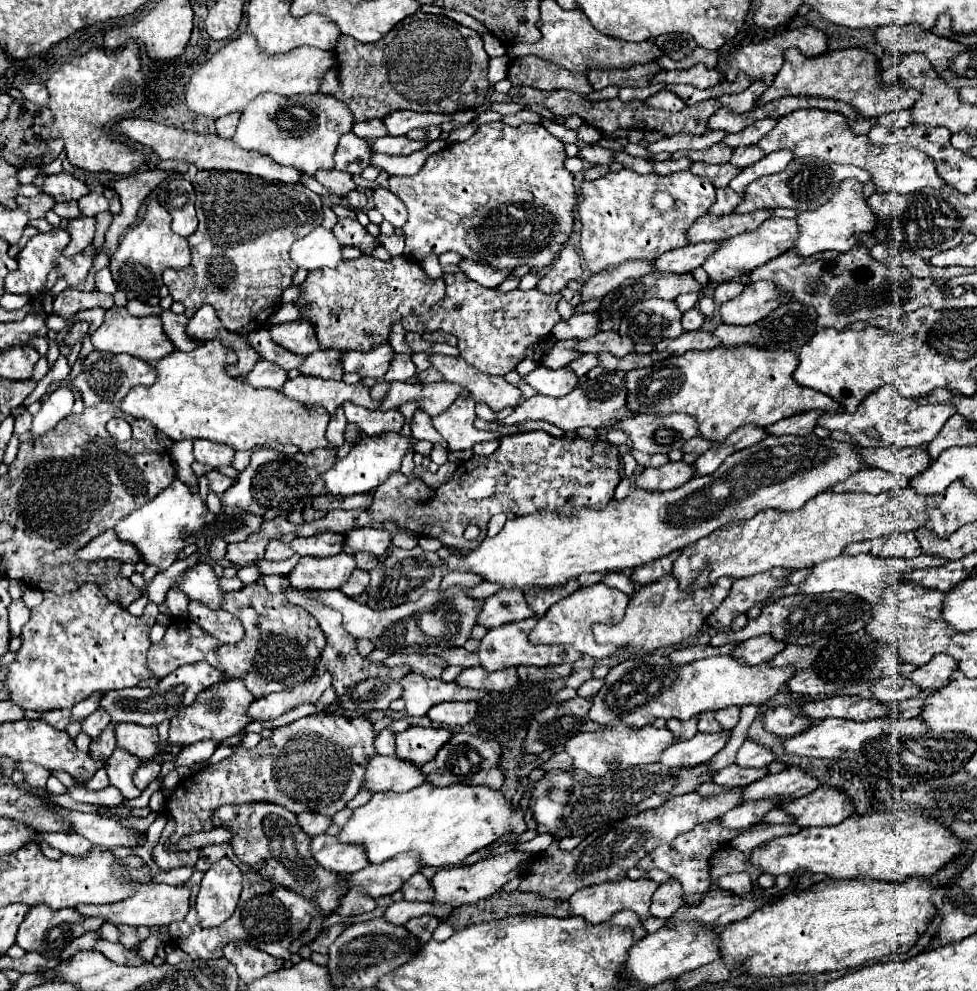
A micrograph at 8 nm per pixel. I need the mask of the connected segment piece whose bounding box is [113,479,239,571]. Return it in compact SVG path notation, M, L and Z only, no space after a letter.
M175 479L165 491L161 491L155 499L145 503L141 509L133 511L125 519L117 521L113 531L117 537L125 543L133 543L137 551L141 553L141 561L145 565L155 565L159 571L165 571L177 561L177 553L195 543L201 537L225 537L229 531L237 529L239 521L239 511L231 507L223 507L221 515L213 515L207 505L199 499L197 493L193 493L185 483Z

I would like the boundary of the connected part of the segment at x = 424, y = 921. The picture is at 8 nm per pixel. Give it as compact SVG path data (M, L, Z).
M421 915L421 917L415 917L411 921L405 923L405 929L419 941L419 943L427 943L431 939L431 933L433 929L439 925L439 919L433 917L433 915Z

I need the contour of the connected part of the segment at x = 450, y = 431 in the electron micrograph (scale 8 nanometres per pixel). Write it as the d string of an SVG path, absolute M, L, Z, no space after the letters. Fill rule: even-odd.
M461 391L457 399L447 407L443 413L433 417L433 427L441 433L441 437L447 441L449 451L463 451L471 449L475 443L497 439L491 431L477 431L473 427L475 421L475 401L469 395L469 391Z

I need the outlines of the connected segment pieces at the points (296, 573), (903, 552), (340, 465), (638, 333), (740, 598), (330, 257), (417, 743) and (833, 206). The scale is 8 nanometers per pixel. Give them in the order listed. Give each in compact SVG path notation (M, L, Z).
M337 553L325 559L301 557L297 567L289 573L289 581L295 589L339 589L355 569L355 557Z
M893 533L889 537L879 537L873 541L861 541L861 543L849 543L843 551L845 555L857 555L857 553L869 553L875 557L901 557L901 559L913 559L921 555L921 545L915 539L915 533Z
M385 433L383 437L363 437L343 459L337 459L335 465L321 475L325 481L327 493L333 497L349 497L357 493L373 491L377 485L381 485L389 473L397 471L401 467L403 455L411 449L413 437L401 437L399 433Z
M647 299L637 303L621 319L621 335L629 337L635 345L649 343L655 345L665 339L677 339L683 333L681 311L675 301Z
M773 569L765 571L761 575L737 579L729 591L729 595L723 599L723 603L707 617L707 623L715 629L727 629L731 621L755 607L759 601L767 599L767 595L781 585L787 585L787 575L791 571L785 569Z
M317 227L313 233L297 239L289 255L297 267L313 271L335 267L341 261L341 249L343 245L339 245L339 241L331 231Z
M409 727L403 733L395 735L395 757L401 761L421 767L425 761L433 759L439 747L451 737L449 729L435 727Z
M845 181L841 187L837 187L833 199L827 205L821 205L813 211L797 211L797 225L799 235L795 239L793 249L801 257L809 257L819 251L839 251L845 253L853 249L857 243L853 239L855 233L869 233L875 229L875 215L871 213L865 197L863 197L863 185L857 181Z

